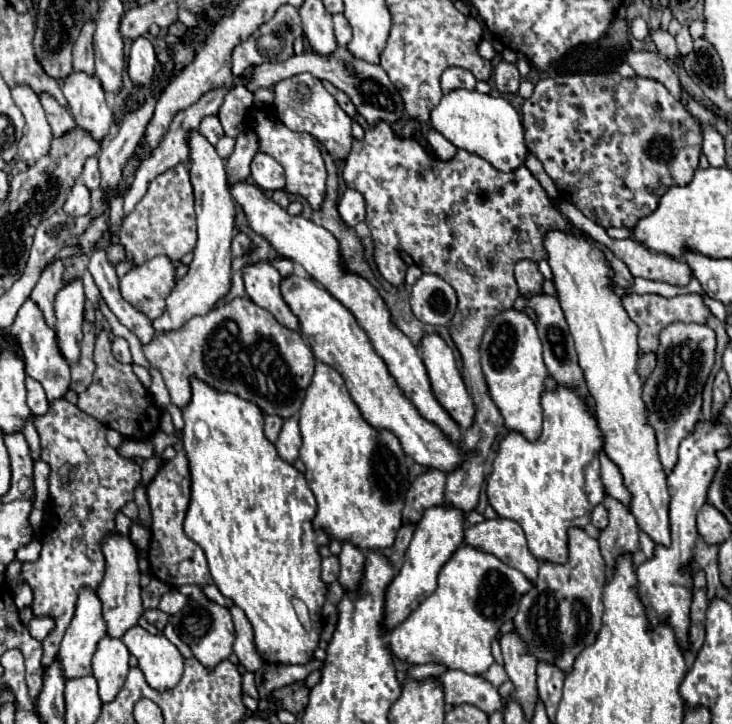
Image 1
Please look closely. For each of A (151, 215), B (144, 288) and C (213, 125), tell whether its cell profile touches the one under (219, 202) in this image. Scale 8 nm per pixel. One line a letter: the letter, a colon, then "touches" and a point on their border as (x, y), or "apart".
A: touches (194, 206)
B: touches (165, 302)
C: touches (205, 136)

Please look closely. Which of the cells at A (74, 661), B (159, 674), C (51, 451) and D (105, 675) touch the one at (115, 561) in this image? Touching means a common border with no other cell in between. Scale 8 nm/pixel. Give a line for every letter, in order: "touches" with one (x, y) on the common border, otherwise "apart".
A: touches (102, 611)
B: touches (128, 629)
C: touches (103, 557)
D: touches (113, 636)

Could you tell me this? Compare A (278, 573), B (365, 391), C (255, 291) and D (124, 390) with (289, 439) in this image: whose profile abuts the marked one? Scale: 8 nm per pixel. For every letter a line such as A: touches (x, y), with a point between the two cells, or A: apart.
A: touches (279, 454)
B: apart
C: apart
D: apart

